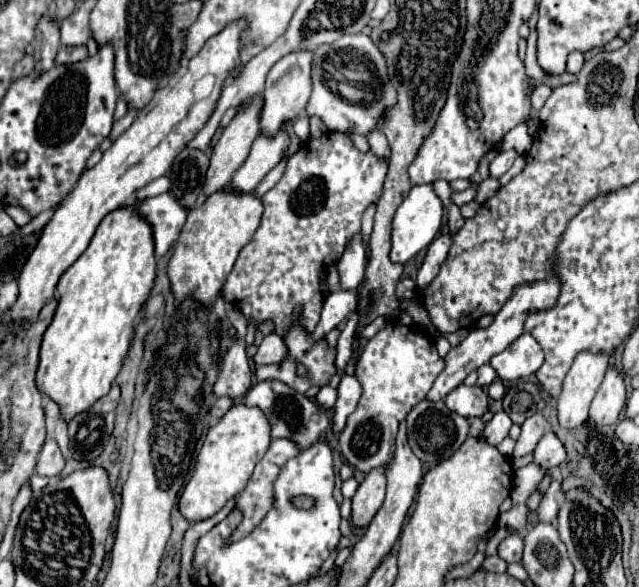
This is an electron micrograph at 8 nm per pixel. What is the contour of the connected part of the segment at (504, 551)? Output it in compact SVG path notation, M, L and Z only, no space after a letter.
M512 532L500 542L498 556L506 562L520 562L522 560L522 550L524 550L524 540L516 532Z

